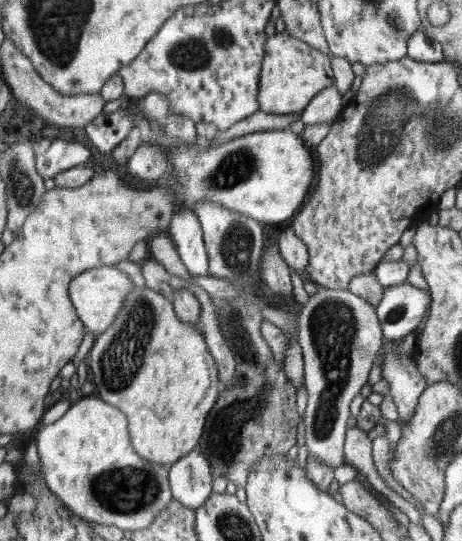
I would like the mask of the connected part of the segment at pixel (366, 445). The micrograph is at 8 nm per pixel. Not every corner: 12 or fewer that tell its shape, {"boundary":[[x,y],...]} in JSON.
{"boundary":[[357,426],[347,429],[343,448],[348,464],[363,473],[411,523],[423,525],[414,504],[379,476],[372,440]]}

